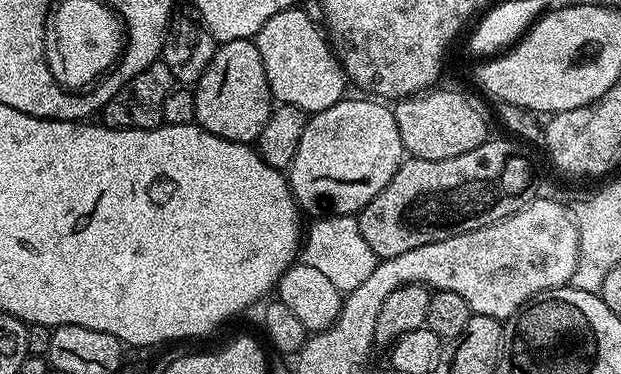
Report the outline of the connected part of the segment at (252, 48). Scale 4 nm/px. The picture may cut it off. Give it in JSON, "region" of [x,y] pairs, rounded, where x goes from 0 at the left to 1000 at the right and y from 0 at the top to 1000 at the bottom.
{"region":[[[378,104],[353,118],[338,174],[332,174],[332,195],[325,195],[322,214],[312,225],[312,251],[316,329],[329,348],[378,382],[411,385],[422,345],[428,345],[428,324],[441,283],[438,251],[428,227],[428,184],[422,184],[422,152],[406,104]]]}

